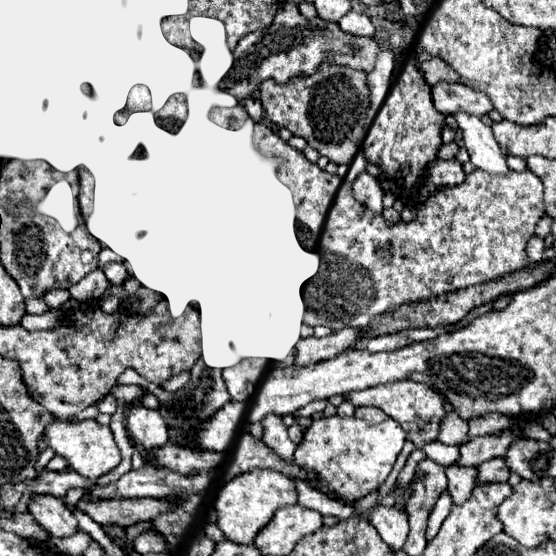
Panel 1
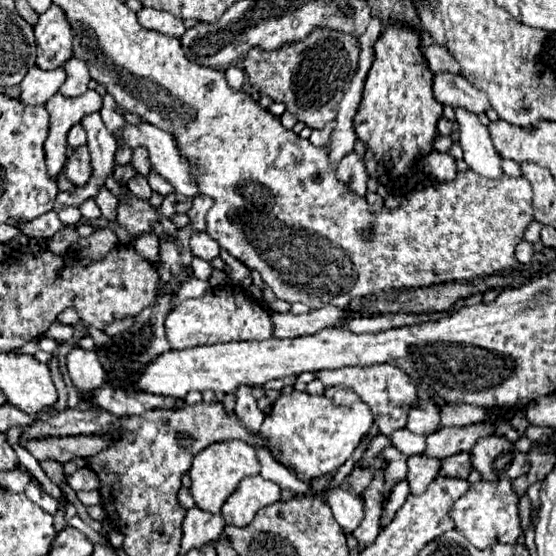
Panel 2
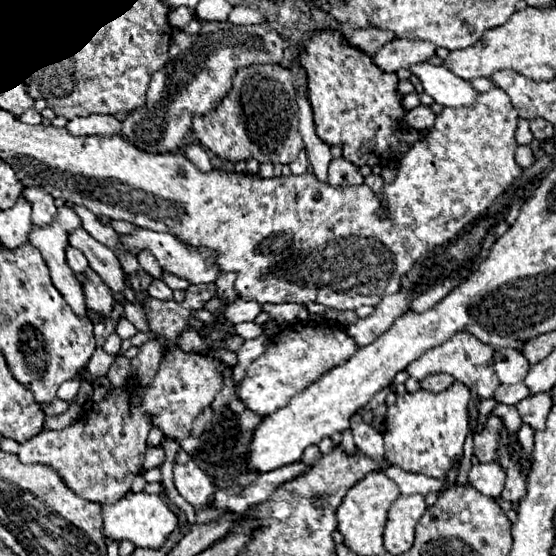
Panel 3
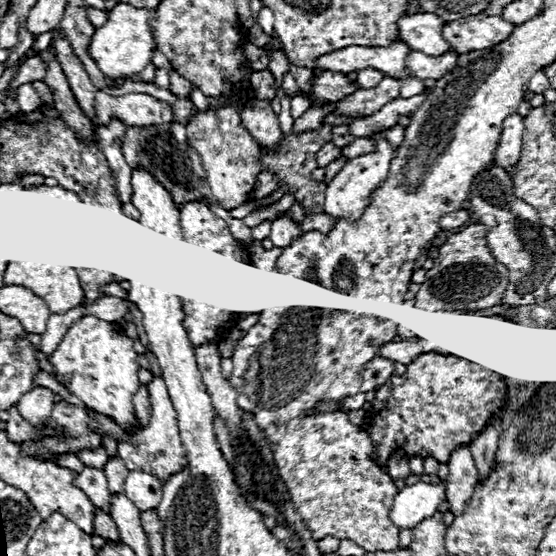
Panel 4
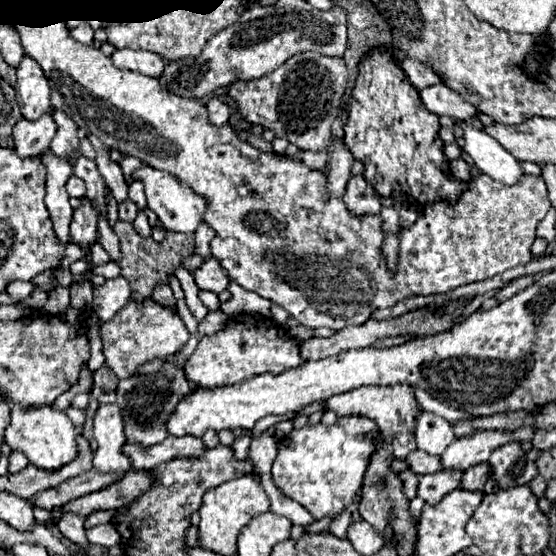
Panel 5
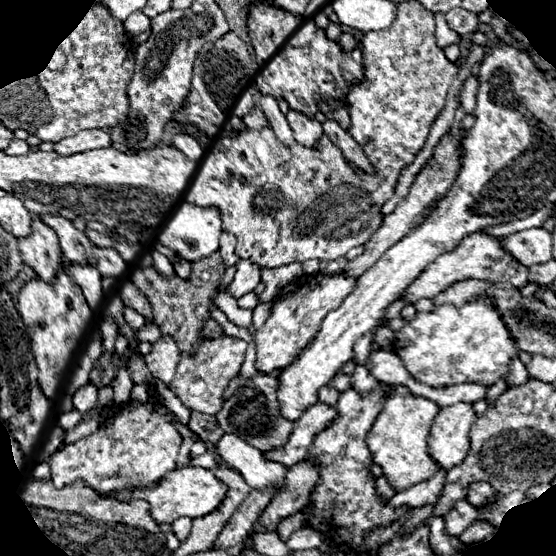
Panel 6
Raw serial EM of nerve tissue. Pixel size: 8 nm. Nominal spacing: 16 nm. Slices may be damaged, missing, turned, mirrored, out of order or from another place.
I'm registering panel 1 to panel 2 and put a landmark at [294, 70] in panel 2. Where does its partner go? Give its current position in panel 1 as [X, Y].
[308, 105]

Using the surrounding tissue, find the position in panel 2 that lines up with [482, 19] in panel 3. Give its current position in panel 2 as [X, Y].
[541, 105]

